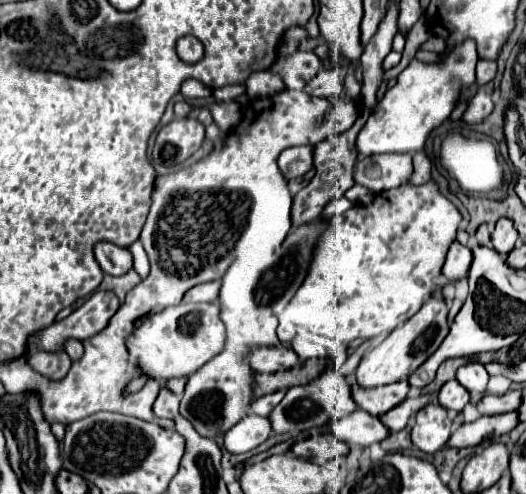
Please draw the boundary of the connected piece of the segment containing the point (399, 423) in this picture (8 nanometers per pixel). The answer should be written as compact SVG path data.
M422 394L422 396L416 396L416 398L406 398L404 402L400 402L400 406L394 406L392 410L388 410L388 414L384 414L384 418L382 418L384 426L388 426L390 432L402 430L410 422L410 418L424 404L428 404L428 400L430 400L430 394Z

